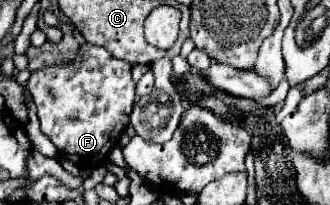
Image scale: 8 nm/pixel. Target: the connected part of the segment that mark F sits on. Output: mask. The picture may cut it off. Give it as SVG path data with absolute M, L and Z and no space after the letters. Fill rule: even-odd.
M84 42L72 62L52 64L32 72L28 90L38 106L42 132L67 159L82 168L100 166L128 128L134 102L132 66L114 58L106 48Z

